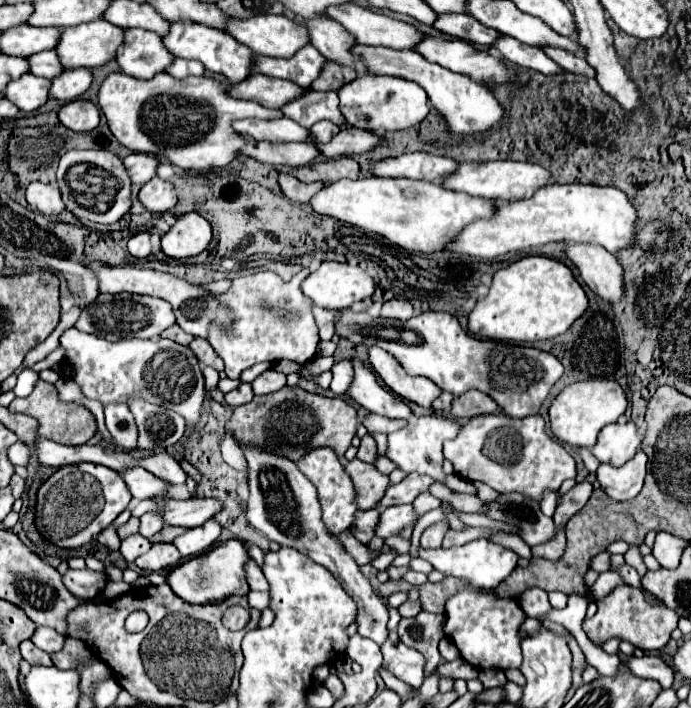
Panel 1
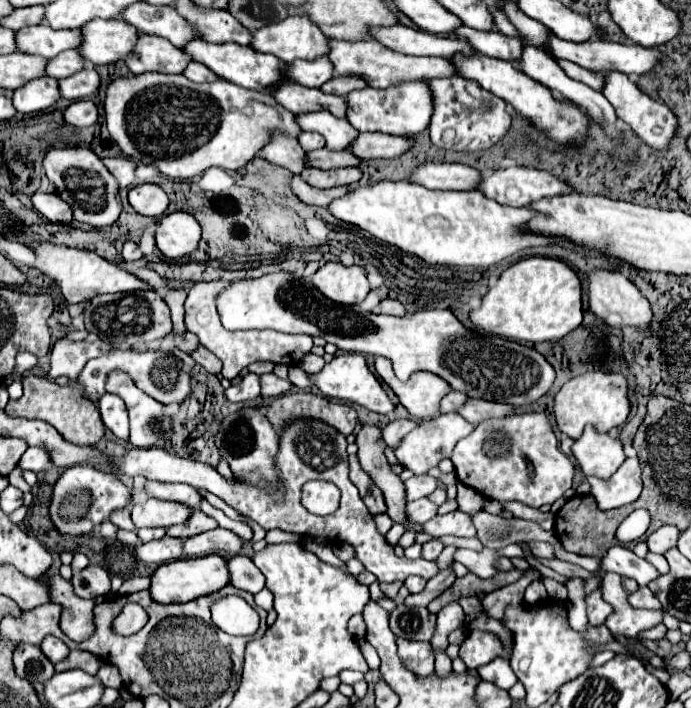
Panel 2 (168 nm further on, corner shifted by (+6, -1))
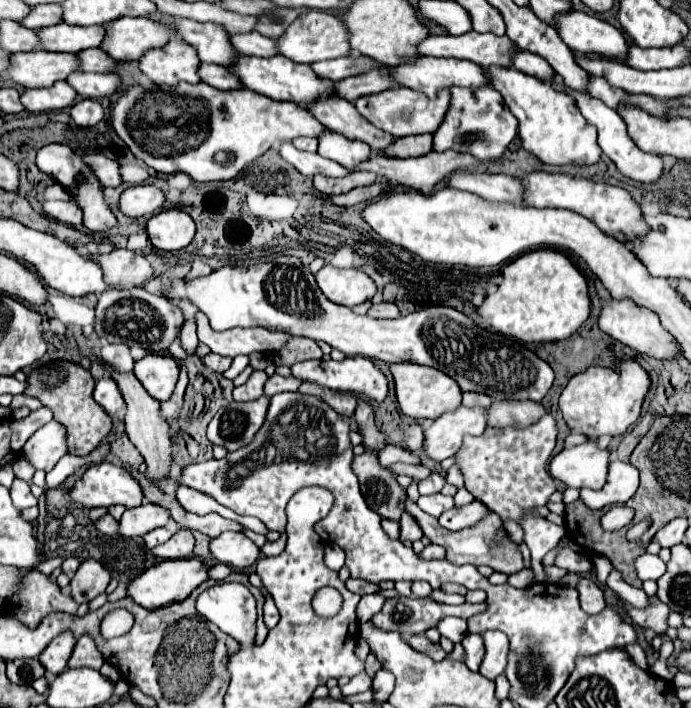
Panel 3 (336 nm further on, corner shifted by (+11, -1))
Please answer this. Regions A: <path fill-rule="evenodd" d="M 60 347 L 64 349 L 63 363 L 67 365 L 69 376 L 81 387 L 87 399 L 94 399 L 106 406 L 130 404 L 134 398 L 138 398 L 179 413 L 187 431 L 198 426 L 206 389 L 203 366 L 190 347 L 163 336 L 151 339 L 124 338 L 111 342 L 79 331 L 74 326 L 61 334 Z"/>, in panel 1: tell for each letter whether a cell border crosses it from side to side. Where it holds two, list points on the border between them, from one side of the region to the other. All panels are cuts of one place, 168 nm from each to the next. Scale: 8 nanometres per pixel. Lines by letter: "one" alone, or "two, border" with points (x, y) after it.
A: one

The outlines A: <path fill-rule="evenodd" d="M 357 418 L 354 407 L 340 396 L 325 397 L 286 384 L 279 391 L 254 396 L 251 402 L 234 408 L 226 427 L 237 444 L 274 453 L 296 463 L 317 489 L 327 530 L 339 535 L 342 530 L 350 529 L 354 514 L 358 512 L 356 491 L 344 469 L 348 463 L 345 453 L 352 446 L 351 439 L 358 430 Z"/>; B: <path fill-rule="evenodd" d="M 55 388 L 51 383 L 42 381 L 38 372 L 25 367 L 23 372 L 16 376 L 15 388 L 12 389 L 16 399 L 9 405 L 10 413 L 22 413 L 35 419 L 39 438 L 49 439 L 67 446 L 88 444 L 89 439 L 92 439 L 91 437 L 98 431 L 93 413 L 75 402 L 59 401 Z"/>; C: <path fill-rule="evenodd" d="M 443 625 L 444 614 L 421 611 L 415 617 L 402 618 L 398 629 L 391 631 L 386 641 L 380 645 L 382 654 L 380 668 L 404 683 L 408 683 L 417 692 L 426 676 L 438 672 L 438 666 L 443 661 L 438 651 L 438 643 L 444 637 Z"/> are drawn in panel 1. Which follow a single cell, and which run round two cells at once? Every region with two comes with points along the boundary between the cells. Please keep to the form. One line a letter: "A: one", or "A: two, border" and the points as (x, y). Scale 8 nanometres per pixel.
A: two, border (296, 463), (314, 448), (328, 447), (343, 466)
B: two, border (39, 378), (28, 395), (16, 398)
C: two, border (396, 631), (398, 638), (403, 643), (414, 648), (423, 657), (423, 671), (426, 675)

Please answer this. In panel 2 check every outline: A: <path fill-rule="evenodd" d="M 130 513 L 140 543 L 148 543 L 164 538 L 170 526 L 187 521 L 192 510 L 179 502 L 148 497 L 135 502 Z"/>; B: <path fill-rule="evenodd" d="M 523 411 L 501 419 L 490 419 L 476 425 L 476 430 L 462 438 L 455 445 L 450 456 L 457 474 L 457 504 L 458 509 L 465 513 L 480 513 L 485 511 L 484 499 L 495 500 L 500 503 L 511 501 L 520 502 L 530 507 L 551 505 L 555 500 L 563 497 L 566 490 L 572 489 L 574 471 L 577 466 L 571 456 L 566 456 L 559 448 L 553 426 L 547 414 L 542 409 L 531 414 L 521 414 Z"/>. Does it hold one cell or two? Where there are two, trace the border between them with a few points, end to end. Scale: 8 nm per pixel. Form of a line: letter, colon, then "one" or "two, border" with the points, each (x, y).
A: two, border (165, 529), (162, 526), (155, 526), (141, 527), (137, 531)
B: two, border (458, 481), (462, 481), (474, 489), (483, 499)

